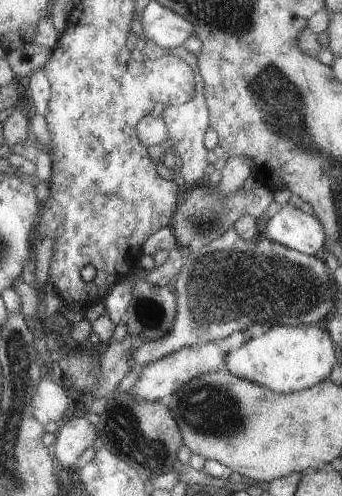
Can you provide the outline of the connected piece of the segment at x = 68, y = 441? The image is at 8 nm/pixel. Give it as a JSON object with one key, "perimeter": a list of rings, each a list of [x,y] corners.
{"perimeter":[[[82,415],[81,418],[64,418],[55,432],[53,443],[48,447],[53,459],[71,468],[77,457],[93,445],[98,433],[95,425]]]}

